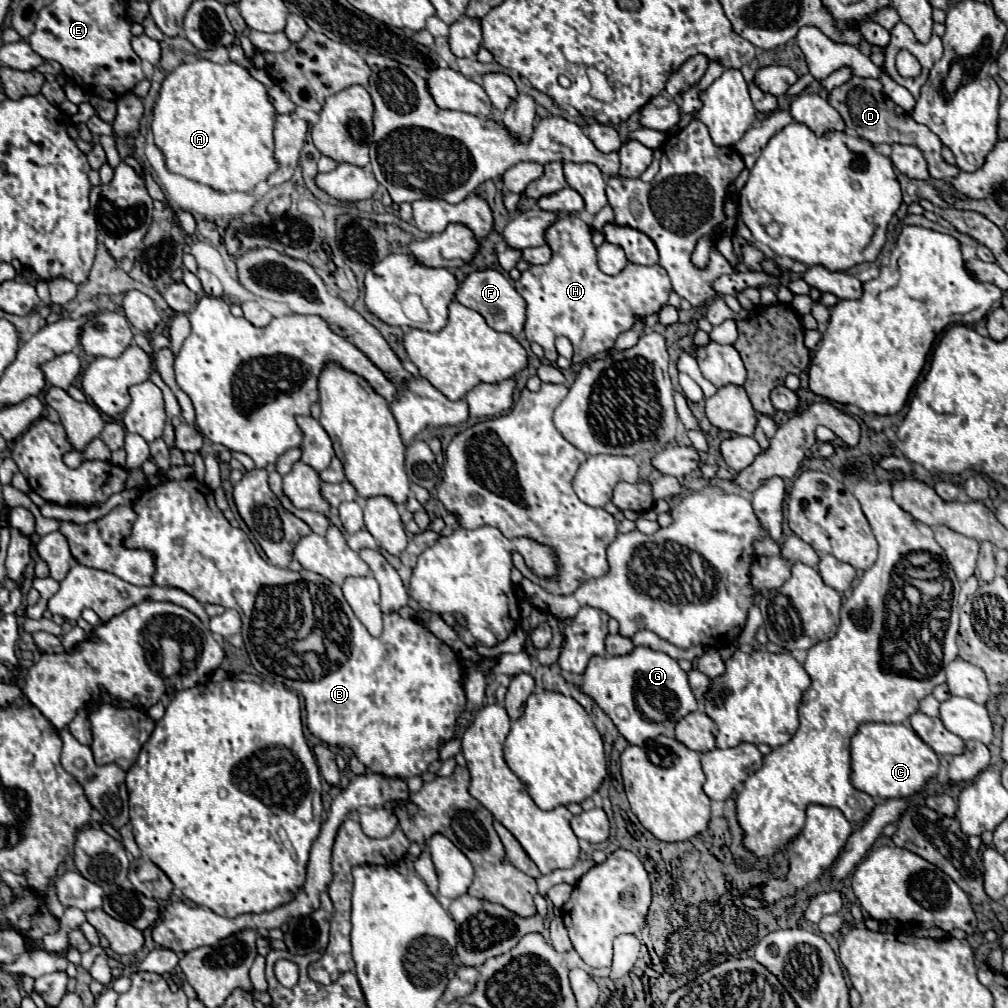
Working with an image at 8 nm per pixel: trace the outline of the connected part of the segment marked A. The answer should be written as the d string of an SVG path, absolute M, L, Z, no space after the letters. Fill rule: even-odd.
M196 59L192 63L178 65L162 83L158 103L154 107L152 133L154 143L164 153L166 169L170 173L184 175L192 181L204 183L220 193L248 193L267 181L268 175L278 167L274 161L274 117L276 111L268 101L266 87L250 77L250 73L238 63L212 63L208 59Z

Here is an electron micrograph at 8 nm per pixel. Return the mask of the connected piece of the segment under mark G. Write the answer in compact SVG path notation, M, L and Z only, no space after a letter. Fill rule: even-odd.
M634 647L632 653L618 657L592 657L578 687L598 703L620 735L632 745L642 745L646 739L658 735L672 735L674 725L684 715L698 709L688 677L678 667L676 659L648 647Z

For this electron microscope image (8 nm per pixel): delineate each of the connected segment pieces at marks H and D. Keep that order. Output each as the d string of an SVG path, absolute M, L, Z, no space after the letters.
M562 215L556 223L552 223L546 231L546 243L552 247L552 259L546 265L536 265L530 267L528 271L522 273L522 277L514 283L516 291L524 297L526 301L526 325L524 333L530 343L538 343L544 349L544 357L548 361L556 361L556 349L554 349L554 339L558 335L564 335L570 339L574 345L574 363L584 363L598 353L610 351L616 343L616 337L634 325L636 315L650 315L654 311L660 311L668 303L668 295L672 291L670 277L664 273L660 265L644 267L636 263L628 263L624 273L618 273L618 277L610 277L598 269L596 263L596 249L592 245L592 231L590 227L578 219L576 215Z
M852 77L848 83L832 89L830 95L828 95L828 101L832 103L832 107L838 109L838 113L846 121L846 131L848 133L856 133L858 137L862 137L870 143L916 145L924 153L930 177L934 177L934 179L954 179L954 177L958 177L960 169L956 165L946 163L944 157L940 155L940 149L942 149L940 139L928 127L918 125L904 109L900 109L890 97L886 97L882 93L880 81Z

